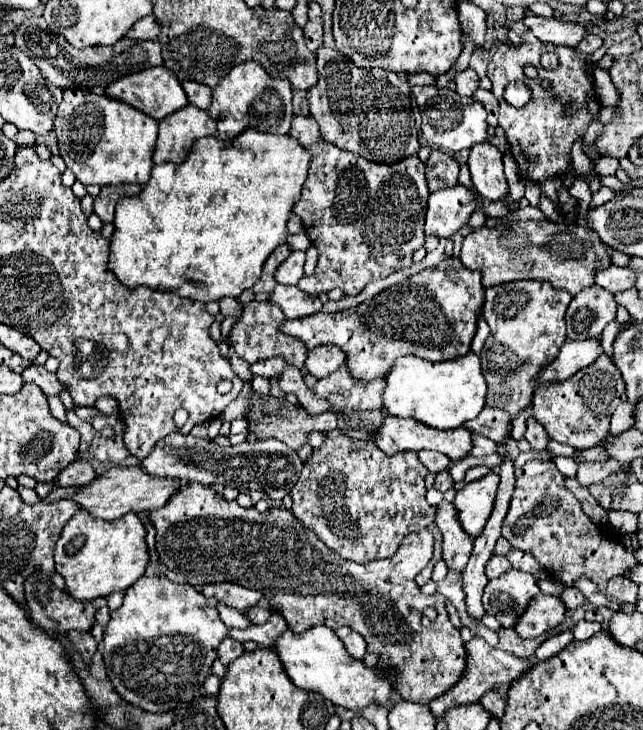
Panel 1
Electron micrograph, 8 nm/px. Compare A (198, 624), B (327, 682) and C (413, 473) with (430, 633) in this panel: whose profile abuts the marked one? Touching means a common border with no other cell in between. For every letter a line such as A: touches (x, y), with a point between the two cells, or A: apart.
A: touches (179, 581)
B: touches (310, 628)
C: touches (371, 560)

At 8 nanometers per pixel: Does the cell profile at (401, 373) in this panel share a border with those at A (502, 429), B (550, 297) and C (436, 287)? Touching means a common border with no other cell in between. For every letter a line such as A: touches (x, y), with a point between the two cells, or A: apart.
A: touches (474, 417)
B: touches (484, 378)
C: touches (425, 360)

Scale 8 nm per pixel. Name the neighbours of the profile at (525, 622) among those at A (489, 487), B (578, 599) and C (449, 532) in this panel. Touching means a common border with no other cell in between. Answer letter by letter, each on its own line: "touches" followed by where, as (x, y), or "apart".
A: apart
B: touches (563, 603)
C: apart

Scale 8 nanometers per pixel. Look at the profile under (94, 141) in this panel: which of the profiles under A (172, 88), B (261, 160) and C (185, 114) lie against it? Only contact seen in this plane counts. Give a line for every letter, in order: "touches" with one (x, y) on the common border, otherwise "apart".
A: touches (132, 107)
B: touches (149, 175)
C: touches (155, 144)

